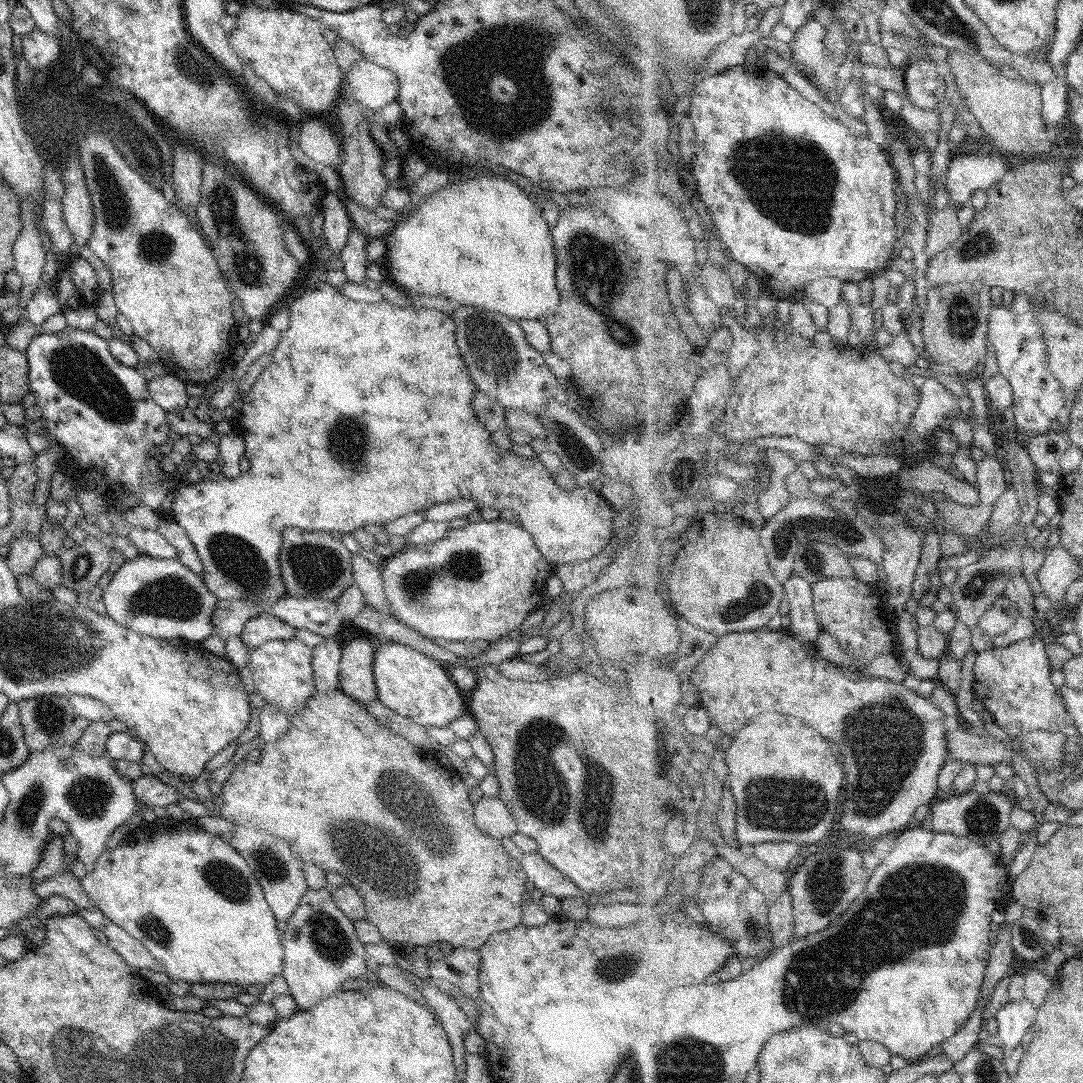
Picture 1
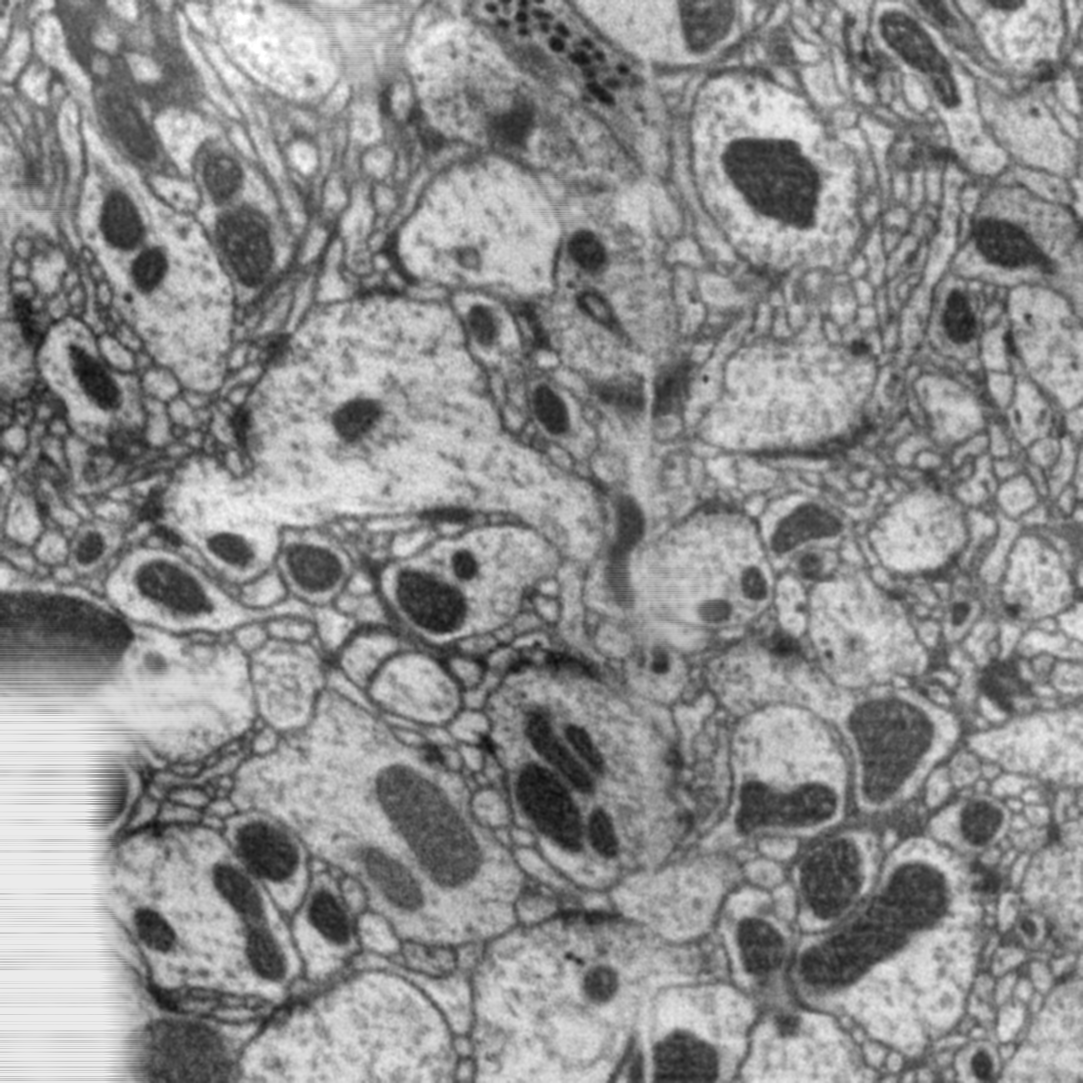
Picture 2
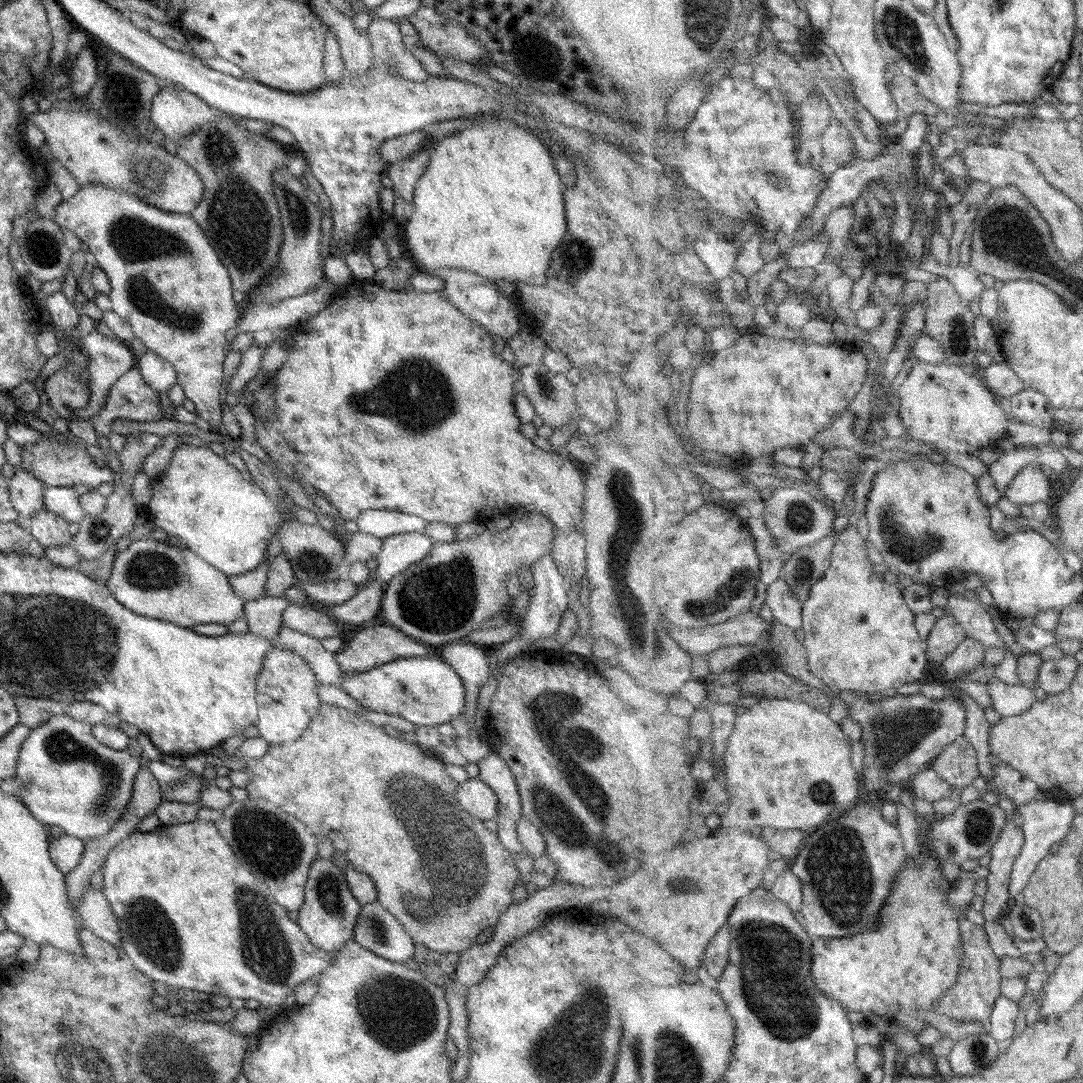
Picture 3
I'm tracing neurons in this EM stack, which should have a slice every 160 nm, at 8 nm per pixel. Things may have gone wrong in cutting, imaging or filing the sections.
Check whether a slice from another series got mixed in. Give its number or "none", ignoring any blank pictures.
none

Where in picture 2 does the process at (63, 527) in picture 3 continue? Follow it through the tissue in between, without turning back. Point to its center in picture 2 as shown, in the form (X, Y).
(52, 549)

